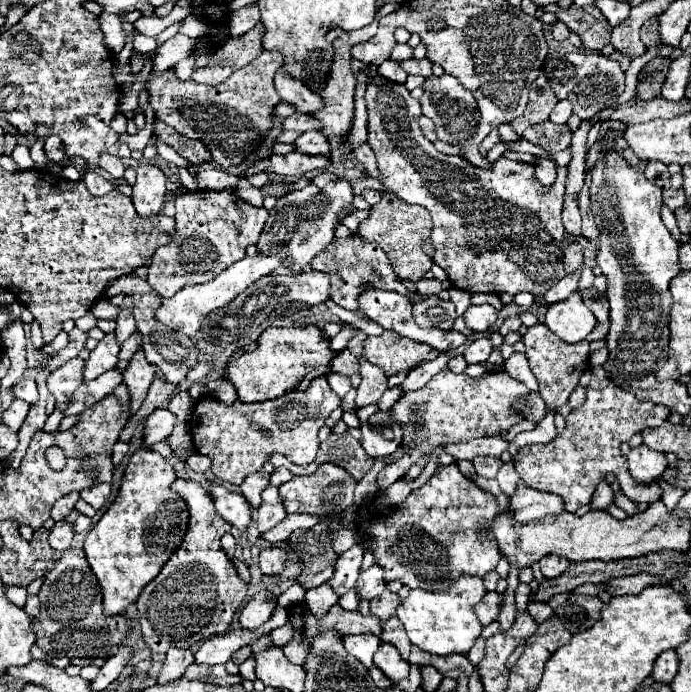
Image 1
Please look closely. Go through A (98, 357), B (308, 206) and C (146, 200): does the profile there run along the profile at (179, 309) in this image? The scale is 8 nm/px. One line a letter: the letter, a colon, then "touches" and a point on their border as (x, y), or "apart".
A: apart
B: touches (272, 255)
C: apart

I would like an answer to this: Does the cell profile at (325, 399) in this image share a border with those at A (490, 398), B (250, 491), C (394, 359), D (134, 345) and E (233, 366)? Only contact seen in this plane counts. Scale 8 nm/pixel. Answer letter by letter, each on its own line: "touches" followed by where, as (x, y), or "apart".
A: apart
B: touches (247, 476)
C: apart
D: apart
E: touches (281, 394)

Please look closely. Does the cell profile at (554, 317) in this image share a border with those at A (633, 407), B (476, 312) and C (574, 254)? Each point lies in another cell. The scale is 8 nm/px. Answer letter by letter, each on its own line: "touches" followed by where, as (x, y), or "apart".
A: apart
B: apart
C: apart

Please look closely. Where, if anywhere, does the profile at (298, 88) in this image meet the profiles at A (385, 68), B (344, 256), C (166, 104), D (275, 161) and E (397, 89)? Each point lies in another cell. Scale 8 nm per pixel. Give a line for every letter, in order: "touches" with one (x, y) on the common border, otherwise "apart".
A: apart
B: apart
C: touches (273, 82)
D: apart
E: apart

